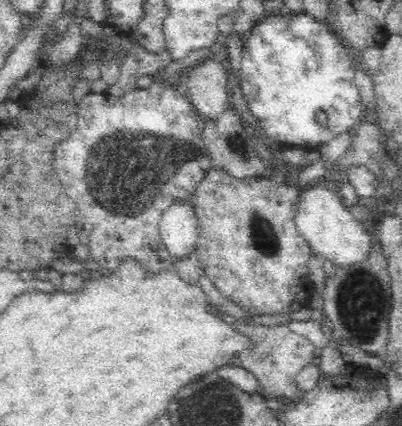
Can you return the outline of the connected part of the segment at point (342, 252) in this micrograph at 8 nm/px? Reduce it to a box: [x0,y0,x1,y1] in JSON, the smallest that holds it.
[295,185,372,270]

